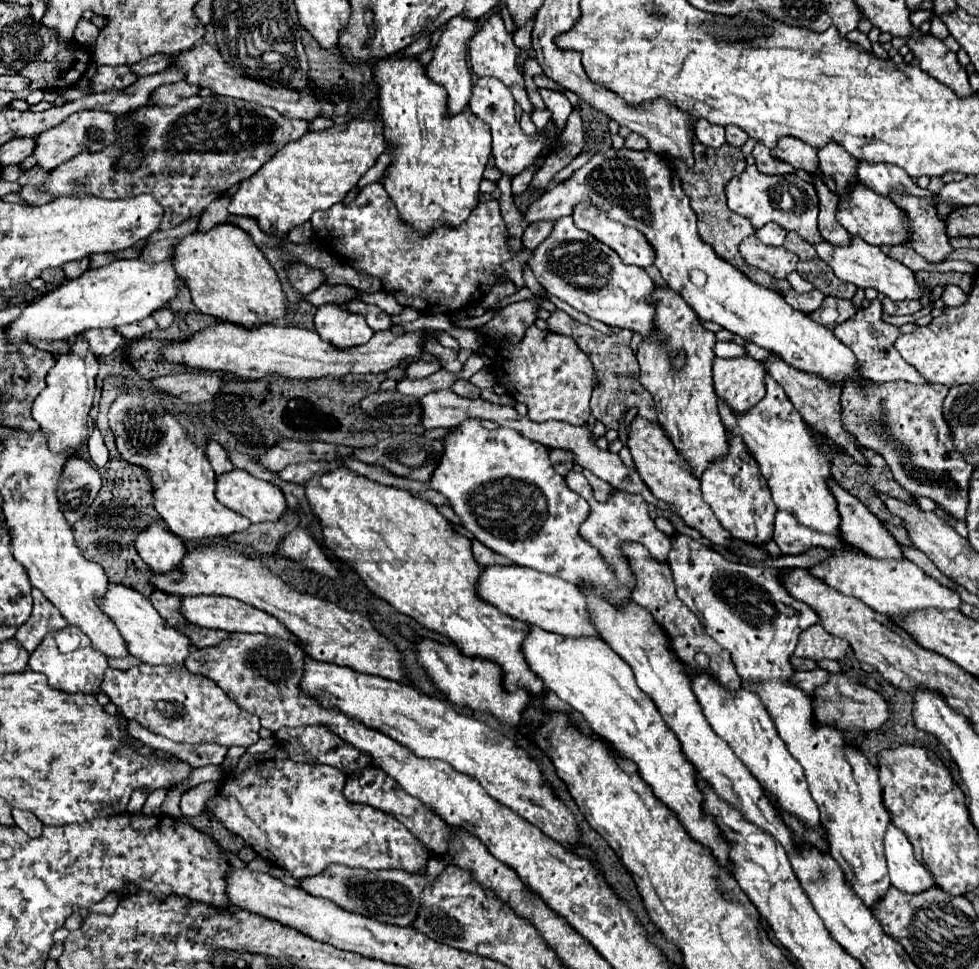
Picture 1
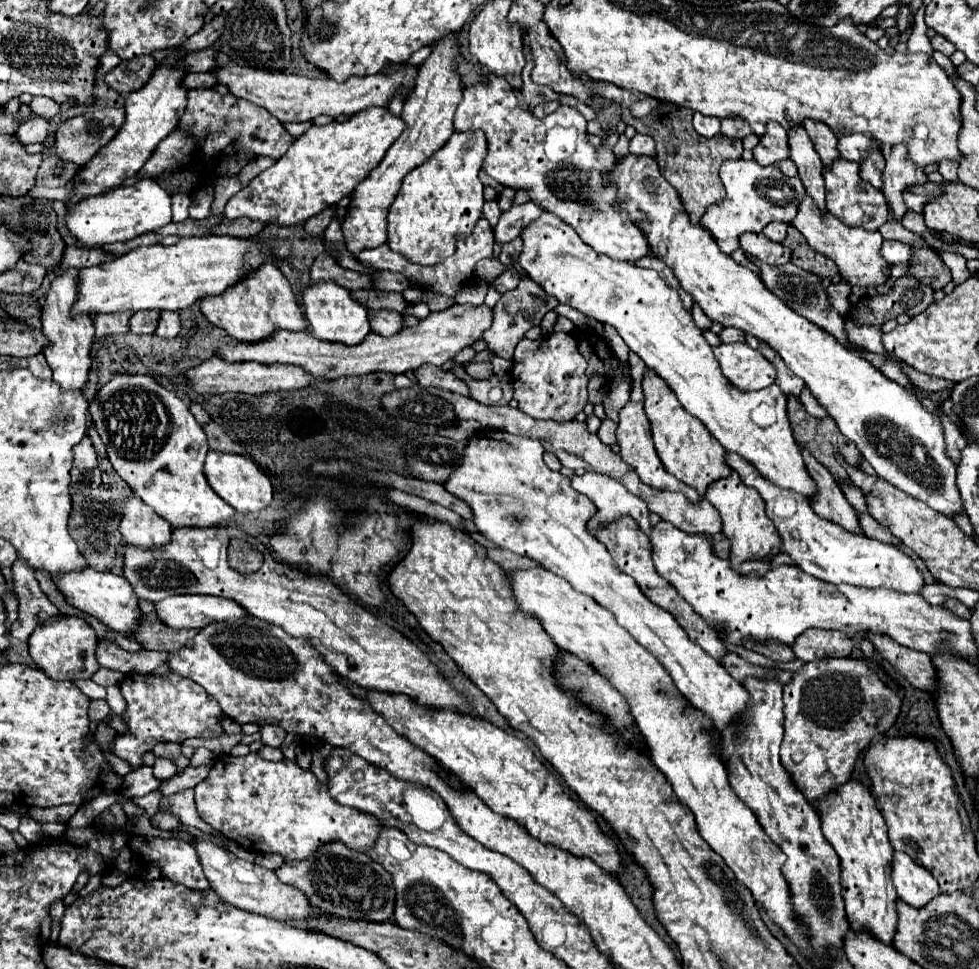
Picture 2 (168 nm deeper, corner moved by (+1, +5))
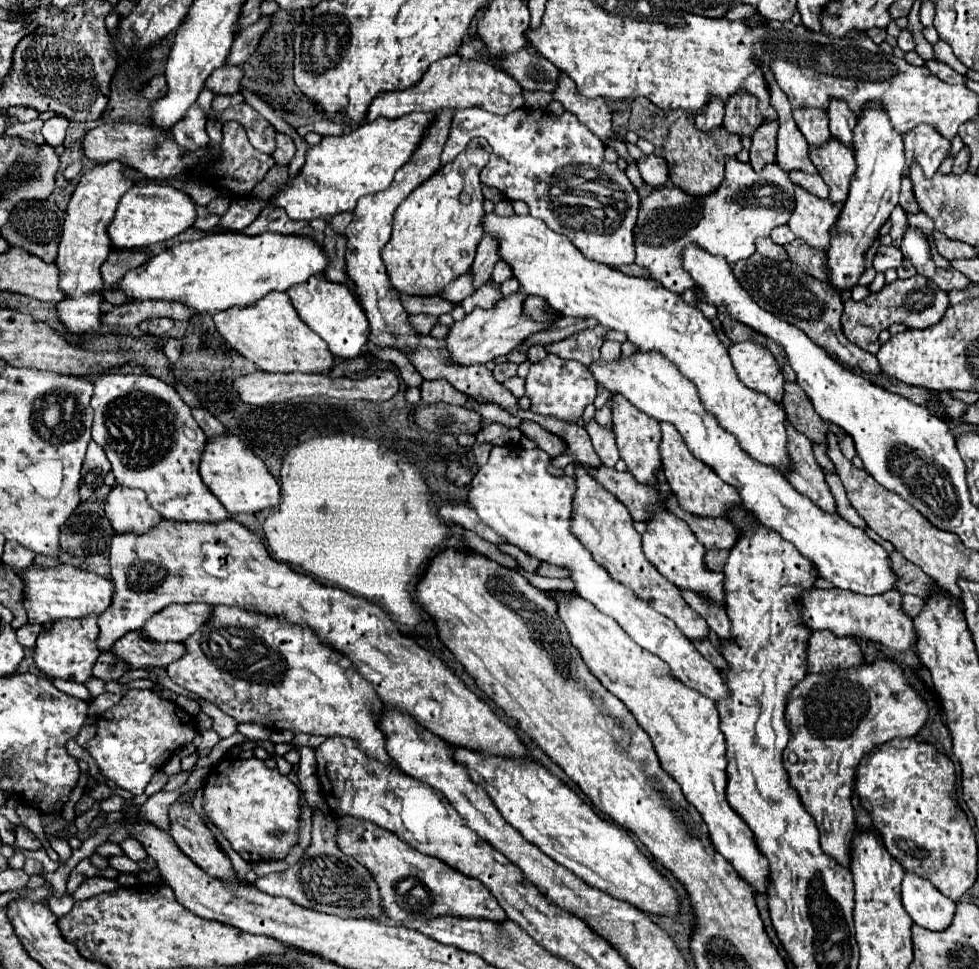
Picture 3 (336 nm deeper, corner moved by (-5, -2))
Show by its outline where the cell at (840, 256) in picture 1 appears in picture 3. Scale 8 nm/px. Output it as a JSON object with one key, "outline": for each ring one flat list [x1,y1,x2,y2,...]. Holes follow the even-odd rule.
{"outline":[[796,186,796,208,788,222,796,238,804,240,808,246,816,250,826,252,830,248,832,228,838,222,838,216,840,204,832,206,832,202,812,196,800,186]]}

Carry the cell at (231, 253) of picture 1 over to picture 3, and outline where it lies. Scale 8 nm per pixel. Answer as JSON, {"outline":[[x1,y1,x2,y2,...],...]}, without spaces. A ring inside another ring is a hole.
{"outline":[[270,292,270,294,266,294,266,298,250,304,250,306,222,310,222,312,214,314,214,322,216,322,216,328,222,334,222,338,236,352,240,352,242,356,252,360,256,364,256,368,260,368,260,370,266,370,266,372,328,372,332,368,334,356,330,354,326,342,318,334,314,334,302,322,302,318,298,318,286,292]]}

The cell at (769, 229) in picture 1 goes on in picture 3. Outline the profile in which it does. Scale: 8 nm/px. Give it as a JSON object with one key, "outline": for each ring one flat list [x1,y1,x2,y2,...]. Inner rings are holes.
{"outline":[[778,226,778,228,772,230,772,236,770,236,770,238,772,238,776,244,782,244,782,246,784,246,784,244,788,244,788,242,794,242,796,236,790,232,788,226]]}

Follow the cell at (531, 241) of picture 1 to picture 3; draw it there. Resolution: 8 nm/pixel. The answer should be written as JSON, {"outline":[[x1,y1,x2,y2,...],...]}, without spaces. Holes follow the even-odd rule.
{"outline":[[498,262,496,268,494,268,494,272,492,272,492,280,502,284,502,282,508,280,508,278,512,278,512,270,510,270,510,266,506,266,506,262]]}

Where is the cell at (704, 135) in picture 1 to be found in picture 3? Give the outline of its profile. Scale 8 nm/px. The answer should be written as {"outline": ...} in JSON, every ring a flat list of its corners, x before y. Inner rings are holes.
{"outline":[[710,100,702,114,696,114,696,126,702,132,710,132,712,128,720,128,724,118,724,106,720,100]]}

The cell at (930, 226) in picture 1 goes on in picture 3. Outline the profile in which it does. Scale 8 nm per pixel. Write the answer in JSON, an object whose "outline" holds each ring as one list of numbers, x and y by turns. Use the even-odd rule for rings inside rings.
{"outline":[[926,124,916,126,910,134,904,136,906,166,904,166,902,176,908,176,908,170,914,162,922,168,926,178,932,178,938,166,942,164,942,160,946,158,948,150,950,150,950,142,942,138,936,130,932,130]]}

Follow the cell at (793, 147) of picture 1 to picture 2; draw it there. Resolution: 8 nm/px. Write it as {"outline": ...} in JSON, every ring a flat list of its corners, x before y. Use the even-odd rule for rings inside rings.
{"outline":[[768,123,766,133,760,137,758,145,752,149,754,161,758,165,772,165,788,157,788,137,780,123]]}

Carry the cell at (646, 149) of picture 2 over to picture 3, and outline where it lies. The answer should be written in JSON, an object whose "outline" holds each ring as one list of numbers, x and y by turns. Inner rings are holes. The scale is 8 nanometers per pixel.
{"outline":[[656,154,642,156,638,162,640,174,646,184,650,186,664,186,668,182,668,166,664,158,658,158]]}

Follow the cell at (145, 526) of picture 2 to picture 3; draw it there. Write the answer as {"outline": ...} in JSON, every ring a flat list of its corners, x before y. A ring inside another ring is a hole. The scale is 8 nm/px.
{"outline":[[126,486,112,488,104,512,110,518,112,528,122,534,124,532,146,534,150,528,162,522,162,516,146,502,144,492]]}

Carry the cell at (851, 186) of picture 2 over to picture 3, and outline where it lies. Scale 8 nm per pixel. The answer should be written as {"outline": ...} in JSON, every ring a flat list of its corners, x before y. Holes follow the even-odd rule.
{"outline":[[830,138,822,148,810,148,810,160,830,188,830,202,844,202,856,170,854,152,842,146,836,138]]}

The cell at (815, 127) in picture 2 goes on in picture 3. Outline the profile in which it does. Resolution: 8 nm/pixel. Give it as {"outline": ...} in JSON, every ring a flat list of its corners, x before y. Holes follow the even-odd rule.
{"outline":[[796,110,794,120,810,146,824,146,832,136,828,130,828,116,822,110]]}

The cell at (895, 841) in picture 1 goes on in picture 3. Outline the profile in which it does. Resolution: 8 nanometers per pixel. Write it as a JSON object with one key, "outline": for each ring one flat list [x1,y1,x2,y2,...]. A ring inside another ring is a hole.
{"outline":[[906,872,902,880,902,904,910,918,928,930,948,928,956,910,956,904,934,890,932,882,910,872]]}

